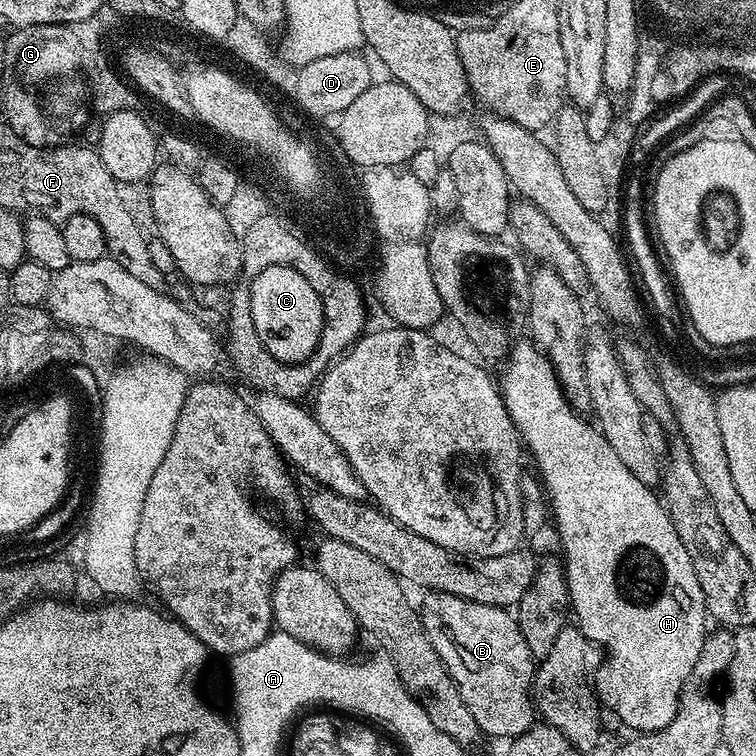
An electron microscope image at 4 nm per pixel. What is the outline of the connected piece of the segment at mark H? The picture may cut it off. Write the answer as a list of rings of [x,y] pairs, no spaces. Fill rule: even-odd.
[[[524,338],[512,345],[511,352],[506,357],[503,365],[505,376],[499,377],[498,387],[500,395],[504,397],[504,405],[514,422],[516,431],[520,434],[523,447],[532,451],[532,456],[536,459],[535,471],[544,485],[547,503],[550,505],[550,516],[556,520],[556,532],[560,535],[560,548],[564,551],[562,563],[564,566],[564,577],[568,583],[568,602],[571,615],[574,617],[574,624],[579,628],[585,638],[591,640],[594,645],[599,645],[606,653],[606,659],[594,675],[594,691],[602,701],[603,707],[608,708],[636,734],[646,732],[657,732],[670,722],[676,713],[676,707],[680,701],[680,688],[684,684],[684,679],[692,675],[694,662],[698,662],[698,654],[702,651],[702,642],[706,635],[704,623],[709,623],[710,617],[707,608],[704,607],[704,595],[702,586],[698,586],[698,574],[694,574],[694,566],[690,562],[690,554],[686,554],[686,546],[678,538],[678,530],[674,530],[674,522],[670,518],[667,508],[664,507],[663,499],[656,496],[649,485],[638,482],[630,470],[626,470],[626,465],[618,459],[618,454],[610,447],[610,442],[600,433],[599,427],[595,423],[583,420],[581,413],[573,405],[569,404],[563,388],[560,387],[560,380],[556,377],[556,372],[552,369],[552,363],[547,356],[536,347],[531,339]]]

